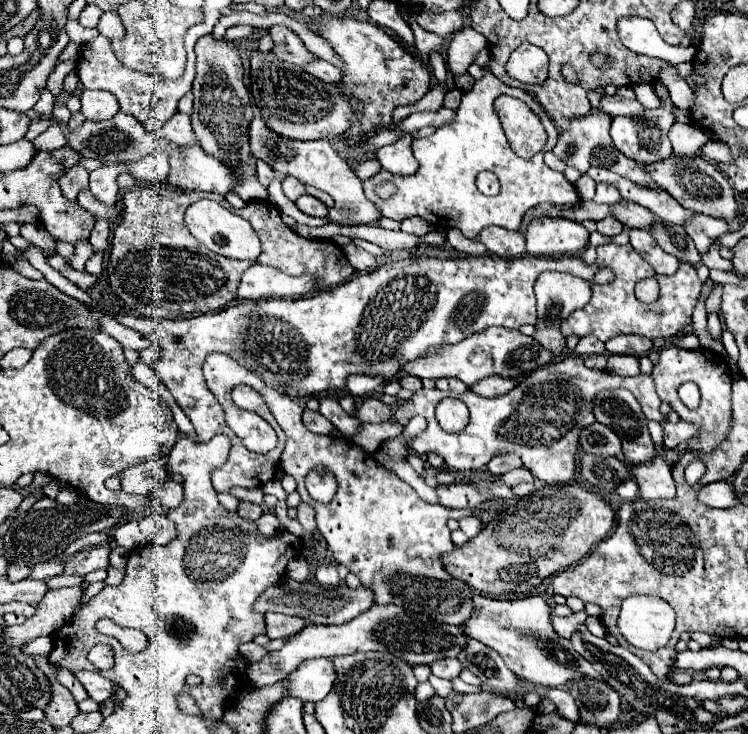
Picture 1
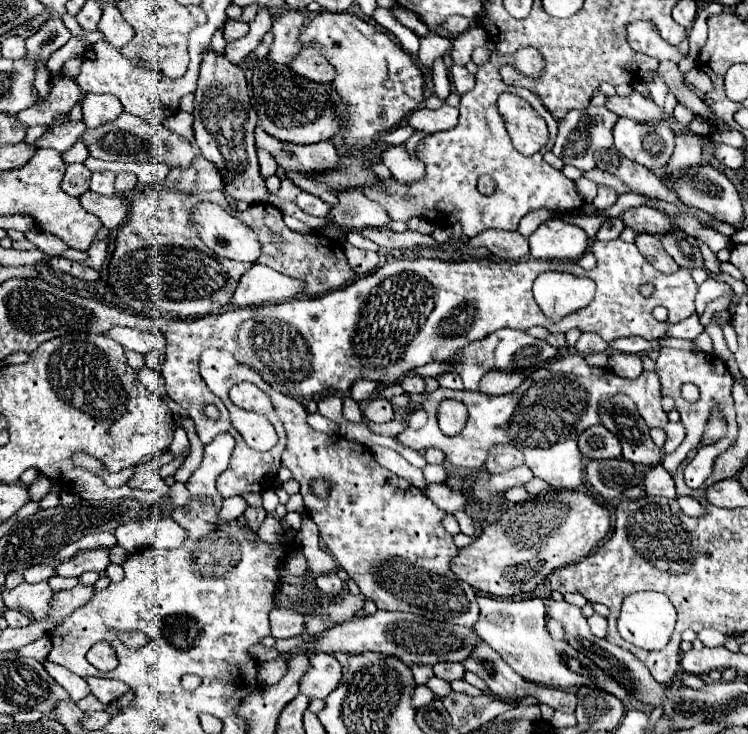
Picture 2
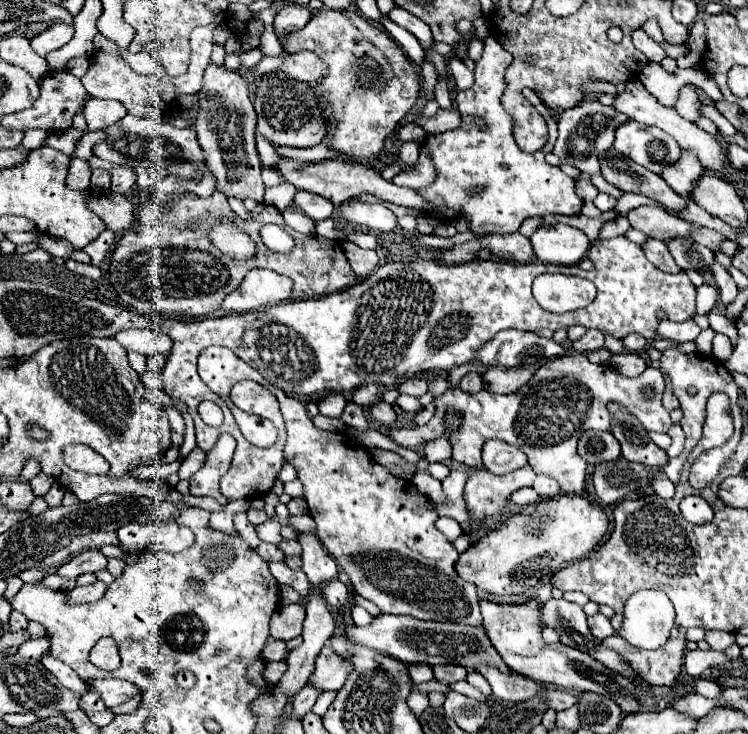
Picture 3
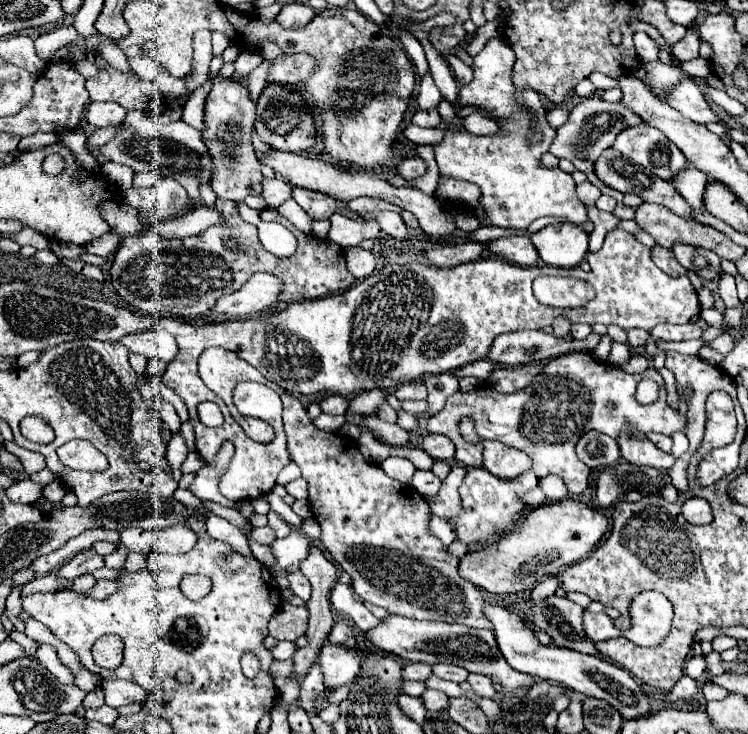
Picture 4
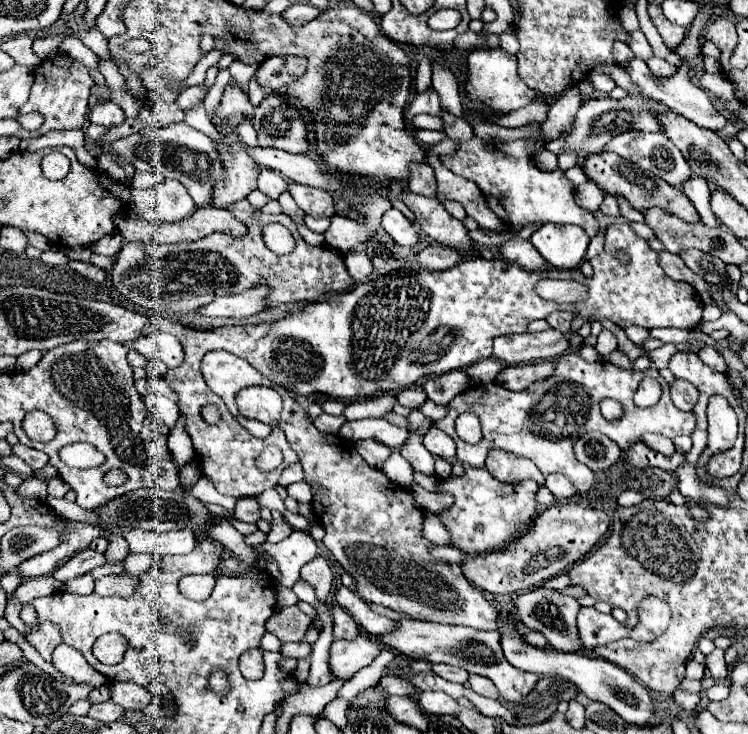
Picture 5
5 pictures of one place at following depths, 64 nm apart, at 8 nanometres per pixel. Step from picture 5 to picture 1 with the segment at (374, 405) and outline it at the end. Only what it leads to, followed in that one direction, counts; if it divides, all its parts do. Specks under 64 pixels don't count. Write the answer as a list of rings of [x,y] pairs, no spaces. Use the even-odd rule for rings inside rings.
[[[350,374],[346,380],[346,388],[352,396],[368,396],[384,382],[382,376],[366,376],[366,374]]]

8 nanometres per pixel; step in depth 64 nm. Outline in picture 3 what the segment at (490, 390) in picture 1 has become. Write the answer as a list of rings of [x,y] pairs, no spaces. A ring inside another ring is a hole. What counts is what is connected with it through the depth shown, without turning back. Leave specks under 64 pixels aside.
[[[488,368],[482,374],[484,390],[494,394],[512,394],[518,388],[524,386],[532,378],[532,372],[528,368]]]

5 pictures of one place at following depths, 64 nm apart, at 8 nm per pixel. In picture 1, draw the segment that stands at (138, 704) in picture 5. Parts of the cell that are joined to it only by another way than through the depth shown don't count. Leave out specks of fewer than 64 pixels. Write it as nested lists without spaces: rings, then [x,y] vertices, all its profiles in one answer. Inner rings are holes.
[[[76,670],[74,672],[76,680],[80,680],[80,684],[84,686],[84,690],[88,692],[88,696],[92,700],[96,700],[98,704],[102,704],[104,700],[108,700],[114,694],[114,682],[110,682],[108,678],[100,676],[98,672],[90,672],[90,670]]]

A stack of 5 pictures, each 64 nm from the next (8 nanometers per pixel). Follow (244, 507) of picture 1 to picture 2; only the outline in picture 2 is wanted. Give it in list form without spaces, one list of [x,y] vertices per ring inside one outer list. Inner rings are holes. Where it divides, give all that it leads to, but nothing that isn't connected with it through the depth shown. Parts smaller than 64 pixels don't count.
[[[248,506],[246,510],[244,510],[244,514],[242,514],[244,518],[246,518],[246,522],[250,524],[250,528],[258,528],[260,524],[262,524],[262,520],[266,518],[266,510],[264,508],[254,508],[254,506]]]

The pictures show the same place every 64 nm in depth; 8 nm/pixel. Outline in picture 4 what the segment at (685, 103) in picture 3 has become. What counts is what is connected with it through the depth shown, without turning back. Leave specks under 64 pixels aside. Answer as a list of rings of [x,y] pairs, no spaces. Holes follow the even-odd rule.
[[[684,78],[668,98],[664,98],[662,94],[656,94],[660,100],[668,102],[674,110],[678,110],[684,118],[698,122],[698,124],[706,124],[706,122],[718,122],[716,112],[708,106],[702,90],[696,86],[696,82],[692,78]]]

